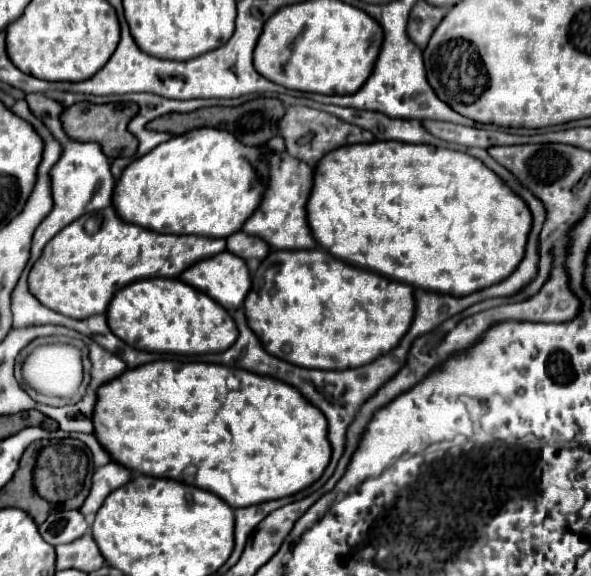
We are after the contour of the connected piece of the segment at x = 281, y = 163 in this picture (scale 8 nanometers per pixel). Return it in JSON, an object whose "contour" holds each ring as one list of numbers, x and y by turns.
{"contour":[[287,152,269,154,267,164,269,164,269,190,265,190,265,198,261,200,261,206,257,206,257,214,253,214,249,222,245,222,245,232,265,238,265,242,269,242,273,250,315,248,317,242,313,240,305,218,305,204,309,198,309,190,313,186,313,168,289,156]]}

